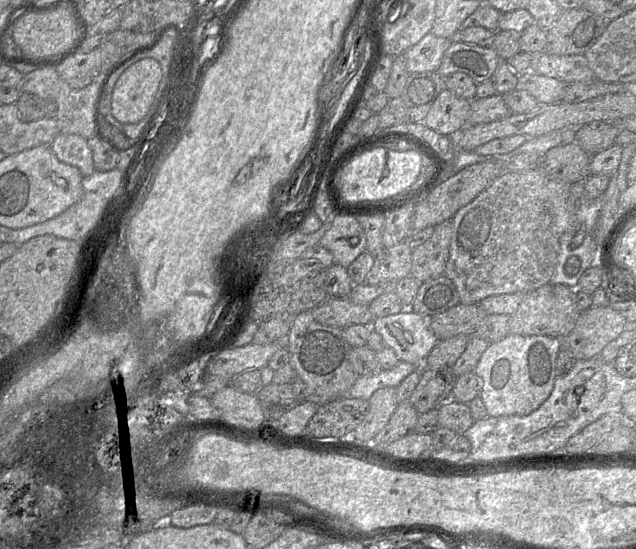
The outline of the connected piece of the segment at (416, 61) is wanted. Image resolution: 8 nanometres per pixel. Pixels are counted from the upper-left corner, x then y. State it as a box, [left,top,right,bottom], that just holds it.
[404,33,452,73]

